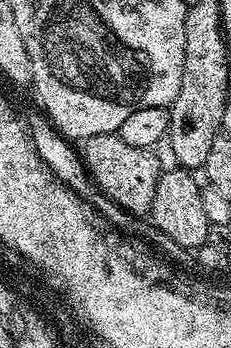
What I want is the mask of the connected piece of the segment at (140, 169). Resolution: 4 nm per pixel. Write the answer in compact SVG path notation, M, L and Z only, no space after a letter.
M99 133L87 137L80 144L81 161L89 173L90 180L110 199L133 215L148 216L151 201L155 201L155 185L159 185L162 169L156 150L139 145L127 145L120 133Z

